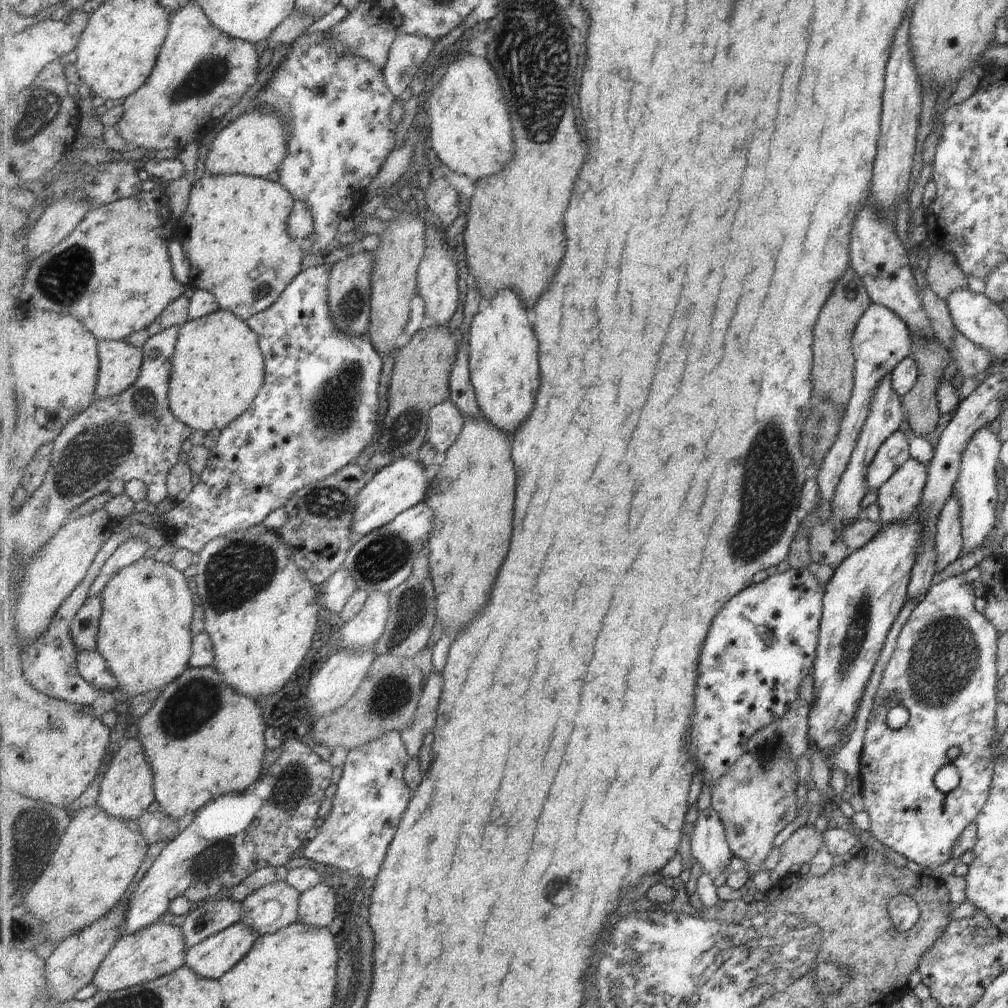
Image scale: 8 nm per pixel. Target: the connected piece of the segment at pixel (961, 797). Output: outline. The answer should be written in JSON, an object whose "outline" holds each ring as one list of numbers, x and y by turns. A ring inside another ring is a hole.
{"outline":[[963,572,959,574,953,574,946,580,941,580,941,583,930,585,926,594,916,604,910,616,907,618,905,624,903,624,897,639,895,640,895,646,889,654,889,660,885,662,883,670,881,670,881,677,879,678,879,688,875,692,876,696,873,698,873,705,871,706,871,714,867,714,867,722,865,722,865,731,863,734,863,743,861,753,859,754,858,761,858,776,860,778,860,795,863,799,863,811,867,814,870,822,869,833,877,840,877,844,883,845,886,849,891,849,907,861,915,862,920,867,932,868,943,864,949,860,951,855,951,846,954,841,959,837,959,834,965,829,967,824,975,821,975,816,980,814,981,808,987,800,990,783,992,780,992,767,994,764,993,752,995,752,995,746,999,742,1000,736,997,736,995,732,995,710,999,704,996,700,996,682,995,682,995,656,997,650,997,636,998,633,995,628,973,607,975,596,973,595,973,588,971,582,966,582,963,578],[897,694,897,704,905,707,905,710,909,713,909,720,903,728,899,730,889,730,885,723,886,713,888,712,887,704,889,704,889,698],[954,746,960,750,959,756,955,760,949,760,946,756,946,751],[947,764,953,764,957,768,957,774,959,776,959,786,947,794,941,794,937,791,937,788,933,786,933,780,937,770,941,766]]}

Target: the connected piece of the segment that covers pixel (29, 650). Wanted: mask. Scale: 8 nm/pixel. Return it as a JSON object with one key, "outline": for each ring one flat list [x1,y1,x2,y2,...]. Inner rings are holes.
{"outline":[[136,521,132,523,125,530,112,536,110,540,107,540,107,544,103,544,101,552,95,558,94,564,91,566,90,573,83,580,83,583,75,590,74,595,70,597,63,604,58,614,55,616,54,623,51,624,50,630,45,636,41,636,37,642,29,644,23,650,22,656,22,670,25,674,26,680,30,682,31,686,38,692,45,694,51,698,57,700,66,701,69,704,75,704,83,706,84,708,91,707,101,696,104,691,101,688,97,688,95,684,91,684,90,681,85,680,82,674,78,670,78,649,75,646,74,638,71,637,71,626,75,616,78,616,79,610,83,607,83,604,88,600,87,594,91,589,91,584,95,583,95,578,99,575,101,568,107,563,107,560,117,552,119,546,125,542,125,538,131,538,131,536,141,536,145,538,151,547,163,548,169,538,164,532,159,532,155,528,147,528,143,524]]}

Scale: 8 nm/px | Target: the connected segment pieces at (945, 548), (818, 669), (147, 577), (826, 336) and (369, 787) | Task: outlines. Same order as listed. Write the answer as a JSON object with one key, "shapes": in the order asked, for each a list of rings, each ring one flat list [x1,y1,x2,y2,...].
{"shapes":[[[950,494,939,512,937,523,935,524,935,535,933,540,933,562,934,573,941,572,954,562,961,553,961,526,959,524,959,504,955,496]],[[913,510,913,514,907,518,907,520,895,520,891,524,881,524,879,530,875,532,875,536,868,542,865,542,858,550,851,551,849,556,843,560,835,569,833,569,833,575,827,582,824,588,827,588,827,596,823,596,823,628,819,628,819,656,815,656,814,672,813,672,813,703,809,706,809,712,807,716,807,741,809,747,813,750,819,750,822,752,829,752,837,746,839,742,839,734,843,732,845,724,853,718,853,712,857,708,859,698,863,695,863,688,871,675,875,660,879,657,879,652,883,647,887,632,893,625,897,614,901,611,904,604,906,587,910,576,911,568,915,564,915,556,917,552,917,543,919,542,919,533,922,532,921,520,919,520,919,510]],[[153,557,139,560,121,572,115,580,111,580,102,598,104,608,96,650,105,658,121,690,133,697,157,689,163,690,191,668,191,656,194,654,192,624,196,608,193,602,195,598,191,588,187,586,185,576,171,563,161,564,153,560]],[[847,268,847,272,843,272,838,283,834,284,831,300,827,300,827,308,819,312,819,318,813,326,813,365,810,370,816,398,826,397,843,408,849,403,854,381,852,343,855,324,871,304,863,282,853,268]],[[387,732,385,736,373,740,363,748,351,751,345,766,342,767,341,779,336,784,337,791,332,800,332,809,328,817,321,822,315,840,311,840,311,844,304,848,304,857,324,865,328,870,338,870,339,874,346,875,351,870,356,870,358,876,363,879,377,878,379,872,382,872,387,850,394,843,401,818,406,815,411,802,411,792,405,783,405,767,409,764,409,757,400,732]]]}

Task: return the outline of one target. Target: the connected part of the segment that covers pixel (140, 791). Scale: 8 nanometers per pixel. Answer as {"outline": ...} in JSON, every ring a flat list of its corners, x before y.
{"outline":[[132,732,121,741,118,751,112,756,107,773,100,782,97,804,111,817,139,822,155,800,154,769,147,760,142,742]]}

